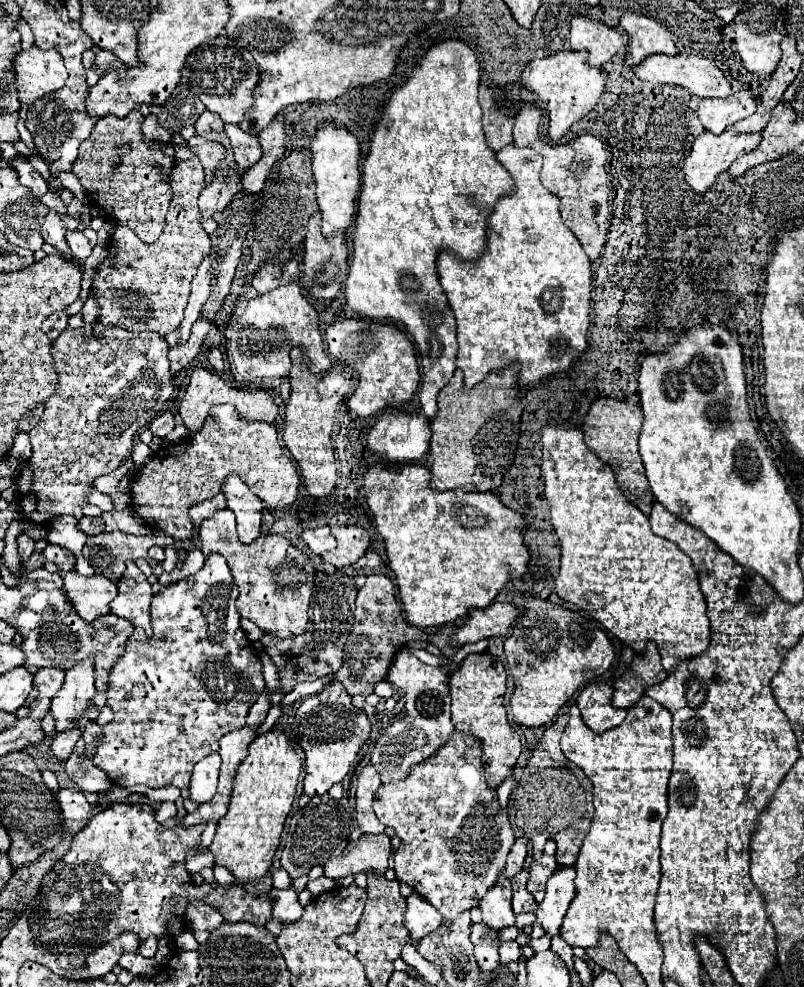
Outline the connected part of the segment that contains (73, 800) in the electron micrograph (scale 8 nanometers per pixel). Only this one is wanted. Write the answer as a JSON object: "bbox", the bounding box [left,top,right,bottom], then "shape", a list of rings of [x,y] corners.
{"bbox":[57,789,93,819],"shape":[[[59,789],[57,799],[59,799],[61,813],[65,819],[87,819],[91,815],[93,805],[85,799],[85,795],[81,791]]]}

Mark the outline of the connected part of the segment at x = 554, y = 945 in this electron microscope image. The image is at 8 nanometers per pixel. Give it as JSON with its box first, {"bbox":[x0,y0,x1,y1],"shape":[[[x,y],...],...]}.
{"bbox":[551,935,575,971],"shape":[[[559,935],[551,941],[551,949],[553,949],[553,951],[555,951],[563,961],[565,961],[567,969],[573,971],[573,959],[575,959],[575,957],[573,957],[573,949],[571,949],[571,947],[569,947],[569,945],[559,937]]]}

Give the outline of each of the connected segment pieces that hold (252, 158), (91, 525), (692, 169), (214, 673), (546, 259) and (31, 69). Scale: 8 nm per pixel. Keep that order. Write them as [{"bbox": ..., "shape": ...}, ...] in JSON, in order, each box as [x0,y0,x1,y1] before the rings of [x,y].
[{"bbox":[225,125,261,171],"shape":[[[225,125],[225,133],[231,141],[237,167],[241,171],[253,167],[261,159],[261,145],[255,135],[249,135],[239,129],[239,125]]]},{"bbox":[77,517,103,535],"shape":[[[83,517],[77,521],[77,525],[85,535],[95,535],[103,529],[103,519],[101,517]]]},{"bbox":[683,127,761,193],"shape":[[[727,127],[721,135],[713,135],[709,131],[703,131],[691,147],[691,153],[687,155],[685,163],[683,163],[683,175],[687,185],[695,191],[695,193],[703,193],[703,189],[709,189],[709,175],[711,175],[711,183],[715,181],[715,177],[723,171],[729,169],[729,165],[739,157],[739,155],[747,155],[751,153],[751,149],[757,147],[757,143],[761,141],[761,133],[755,135],[743,135],[743,133],[735,133],[733,127]]]},{"bbox":[91,555,265,789],"shape":[[[211,555],[205,559],[205,567],[199,573],[163,587],[163,591],[153,597],[153,635],[145,637],[143,629],[135,629],[127,639],[125,653],[111,667],[107,705],[113,709],[115,717],[103,727],[103,735],[91,759],[115,785],[145,785],[151,789],[165,785],[179,789],[189,787],[195,763],[219,751],[219,739],[223,735],[243,727],[251,703],[255,703],[265,689],[265,681],[259,657],[239,627],[241,615],[235,607],[237,595],[239,591],[227,561],[221,555]]]},{"bbox":[437,145,591,389],"shape":[[[507,145],[497,151],[497,161],[507,167],[515,179],[515,193],[499,199],[493,215],[489,217],[487,253],[475,263],[463,263],[453,253],[443,251],[437,259],[441,287],[453,281],[453,297],[449,299],[457,319],[457,367],[465,375],[465,389],[483,381],[489,373],[499,373],[511,363],[519,363],[519,385],[531,385],[533,379],[547,379],[549,375],[563,373],[587,349],[589,305],[591,305],[591,261],[587,259],[577,237],[563,225],[559,215],[559,197],[549,193],[541,181],[541,157],[533,149],[519,149]]]},{"bbox":[13,45,67,105],"shape":[[[33,45],[29,51],[21,51],[13,63],[19,101],[31,105],[35,99],[63,87],[67,71],[59,51],[39,49]]]}]

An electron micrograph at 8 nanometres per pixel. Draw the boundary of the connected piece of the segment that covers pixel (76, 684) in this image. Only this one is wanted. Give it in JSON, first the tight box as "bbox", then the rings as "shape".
{"bbox":[51,657,95,731],"shape":[[[91,657],[65,671],[65,683],[51,699],[51,713],[57,731],[75,727],[71,721],[81,717],[95,695],[95,663]]]}

